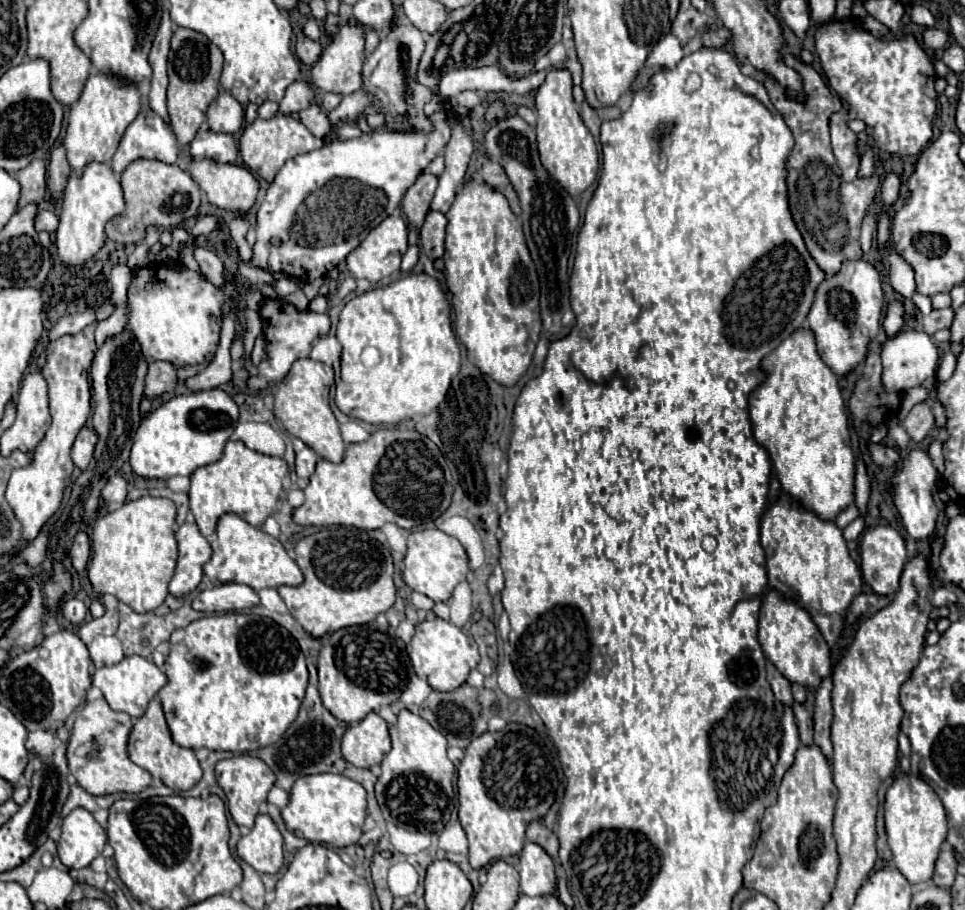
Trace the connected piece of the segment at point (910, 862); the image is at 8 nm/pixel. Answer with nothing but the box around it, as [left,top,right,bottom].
[886,773,946,883]

